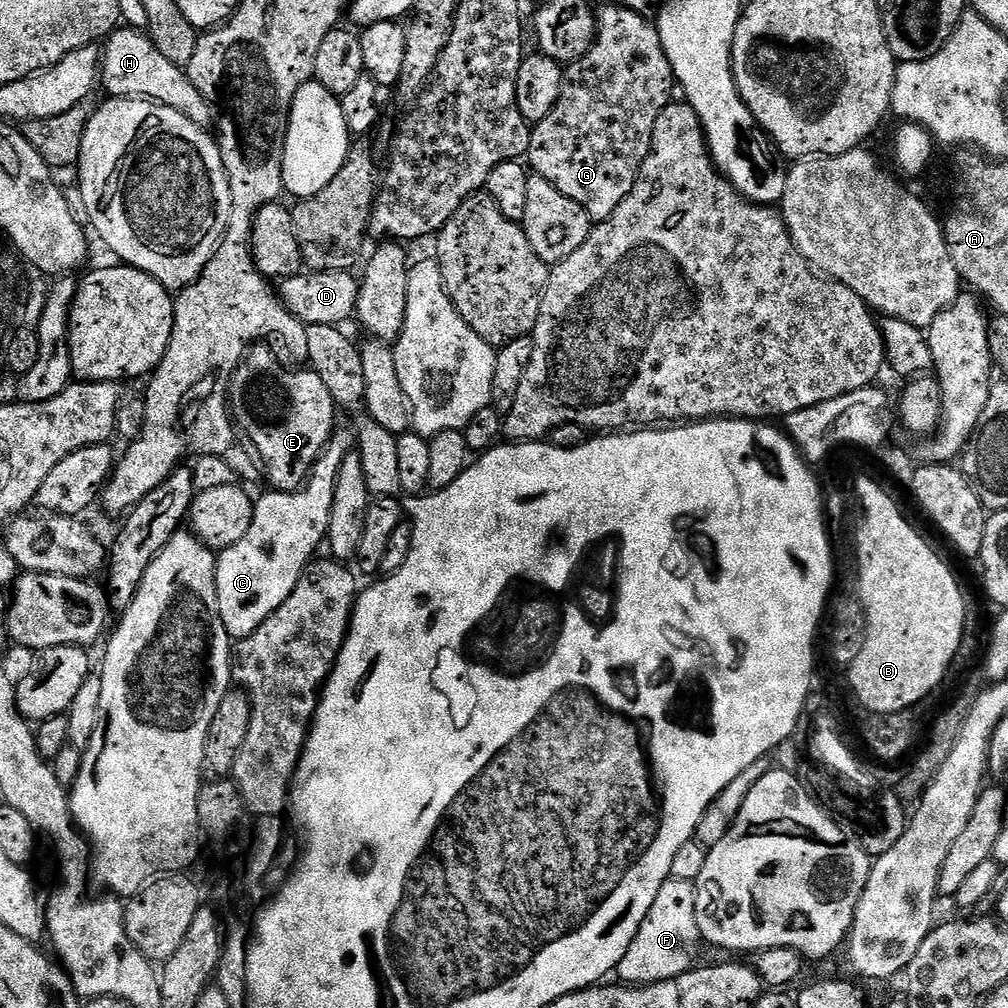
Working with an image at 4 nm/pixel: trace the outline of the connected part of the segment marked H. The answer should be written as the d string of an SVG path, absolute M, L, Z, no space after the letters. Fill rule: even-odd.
M121 26L103 41L99 83L108 91L109 97L153 100L155 104L164 104L170 110L178 110L178 114L190 118L194 126L205 130L213 127L212 101L200 93L185 69L174 66L174 62L159 52L158 46L154 46L154 42L143 31Z

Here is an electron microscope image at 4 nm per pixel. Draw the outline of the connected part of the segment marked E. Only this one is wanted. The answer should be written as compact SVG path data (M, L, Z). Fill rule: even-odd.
M260 342L249 348L248 355L236 368L230 385L230 416L246 437L247 443L259 456L263 475L272 483L269 485L277 492L298 492L307 484L312 469L332 439L338 424L338 407L318 373L311 370L291 372L290 369L283 368L279 358L267 348L268 346L267 343Z

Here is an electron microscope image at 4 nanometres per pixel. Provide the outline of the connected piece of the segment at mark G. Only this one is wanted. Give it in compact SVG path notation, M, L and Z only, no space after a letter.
M614 2L596 13L596 40L581 60L567 65L564 73L564 89L550 114L532 128L532 137L526 157L531 171L546 178L566 198L574 198L578 206L588 211L593 222L608 220L626 202L630 190L634 190L642 162L652 149L654 122L658 114L673 99L674 77L666 58L660 32L647 15L629 8L620 8Z

